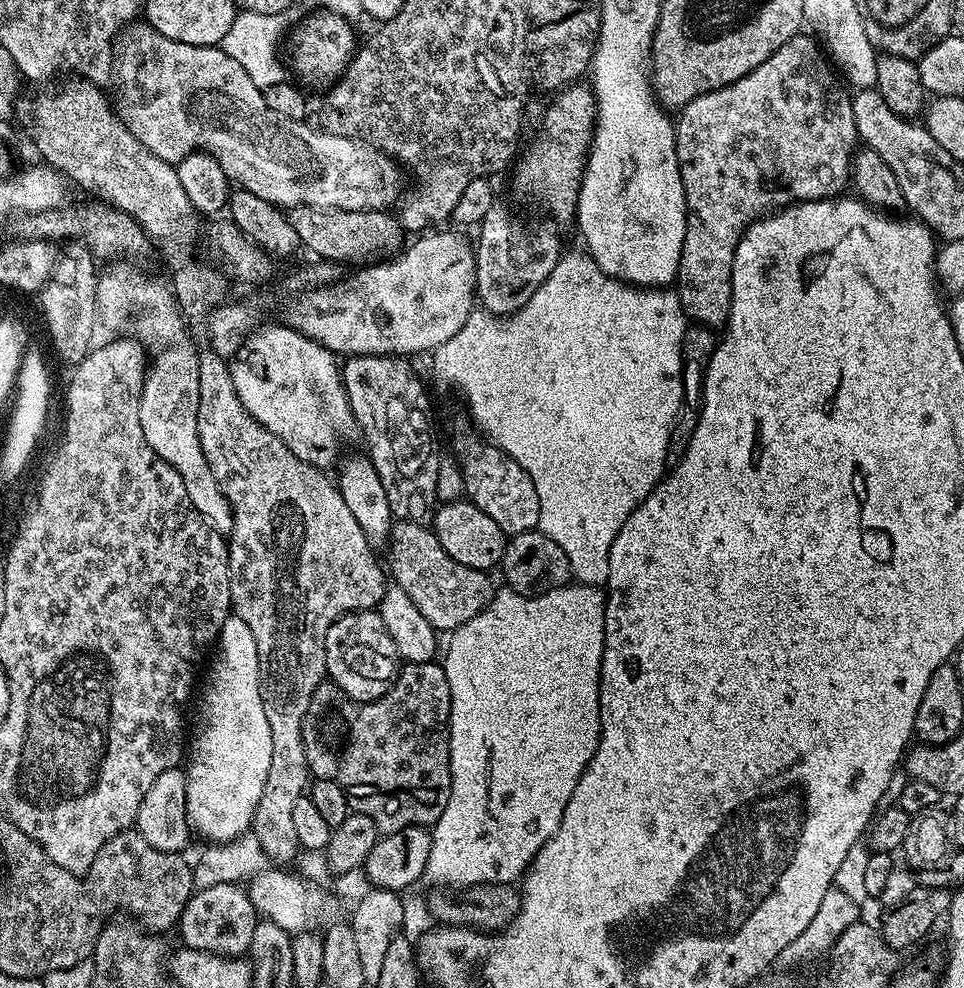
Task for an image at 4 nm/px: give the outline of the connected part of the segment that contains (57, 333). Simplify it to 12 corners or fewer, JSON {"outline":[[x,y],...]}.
{"outline":[[68,242],[40,289],[53,350],[69,366],[94,347],[98,261]]}

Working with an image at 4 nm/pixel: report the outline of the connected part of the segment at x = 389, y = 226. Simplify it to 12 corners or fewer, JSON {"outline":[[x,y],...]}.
{"outline":[[293,208],[321,261],[396,254],[406,233],[386,210]]}

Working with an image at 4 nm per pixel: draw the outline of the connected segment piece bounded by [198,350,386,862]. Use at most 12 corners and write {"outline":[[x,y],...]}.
{"outline":[[198,362],[232,507],[232,612],[258,645],[270,770],[251,831],[295,861],[326,634],[375,609],[373,545],[327,471]]}

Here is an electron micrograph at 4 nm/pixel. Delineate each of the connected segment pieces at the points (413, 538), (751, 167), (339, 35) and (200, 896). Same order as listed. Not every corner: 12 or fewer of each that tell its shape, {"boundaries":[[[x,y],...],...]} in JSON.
{"boundaries":[[[393,523],[387,571],[437,633],[470,622],[494,595],[435,531]],[[811,35],[675,117],[674,291],[727,325],[744,229],[839,197],[852,96]],[[316,10],[289,33],[297,81],[331,86],[358,47],[345,17]],[[239,883],[195,891],[183,947],[244,956],[258,915]]]}

